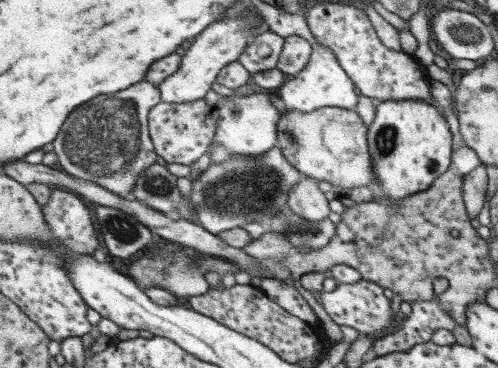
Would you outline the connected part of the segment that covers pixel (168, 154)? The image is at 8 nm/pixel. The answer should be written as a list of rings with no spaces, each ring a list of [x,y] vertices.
[[[205,99],[197,102],[161,102],[150,113],[150,136],[158,155],[168,163],[181,163],[191,167],[199,161],[213,143],[220,118],[220,110],[207,105]]]

